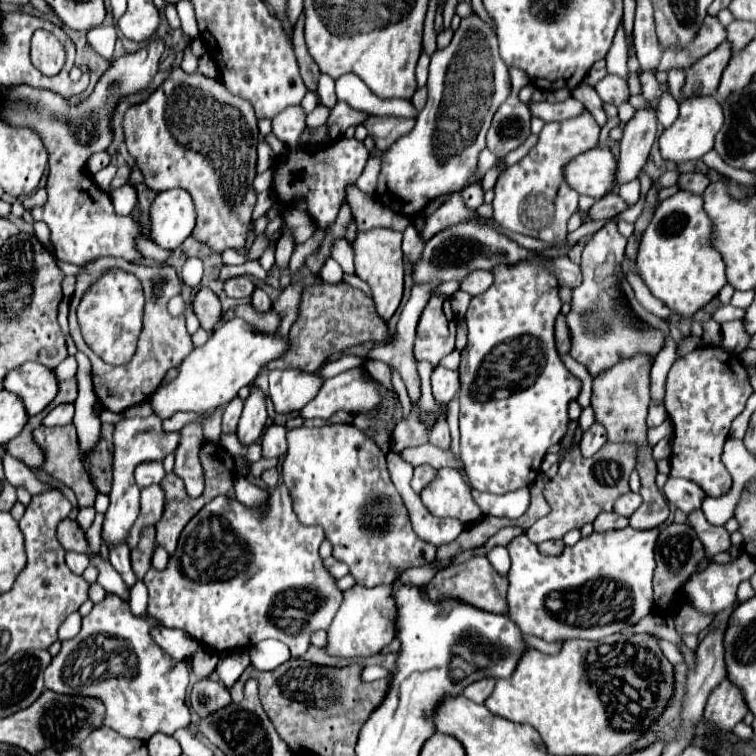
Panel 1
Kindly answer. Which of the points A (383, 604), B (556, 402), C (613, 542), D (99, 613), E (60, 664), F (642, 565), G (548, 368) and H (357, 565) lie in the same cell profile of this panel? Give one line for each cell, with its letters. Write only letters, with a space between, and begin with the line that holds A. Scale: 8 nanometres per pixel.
A
B G
C F
D E
H

